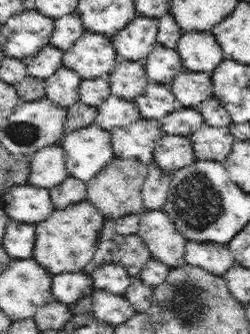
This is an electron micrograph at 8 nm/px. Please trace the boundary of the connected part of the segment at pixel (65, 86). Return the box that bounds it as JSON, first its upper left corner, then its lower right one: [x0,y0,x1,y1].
[46,65,82,109]

